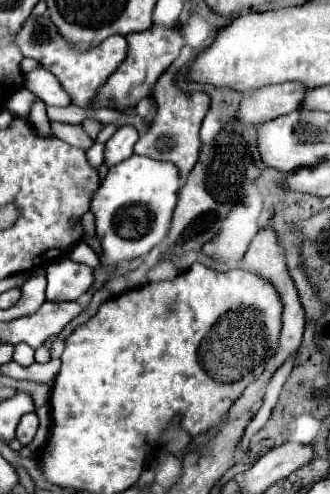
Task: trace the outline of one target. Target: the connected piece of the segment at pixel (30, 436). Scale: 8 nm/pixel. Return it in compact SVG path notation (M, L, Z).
M34 412L24 414L24 416L20 418L18 428L16 428L16 438L18 438L24 446L28 446L28 444L34 440L36 428L38 428L38 416L36 416Z

